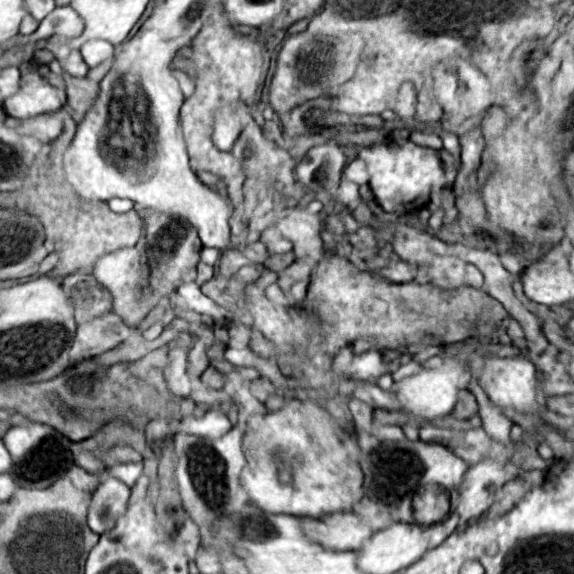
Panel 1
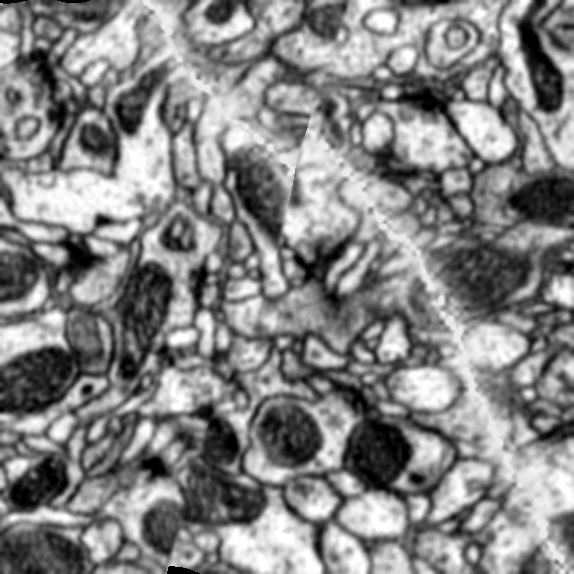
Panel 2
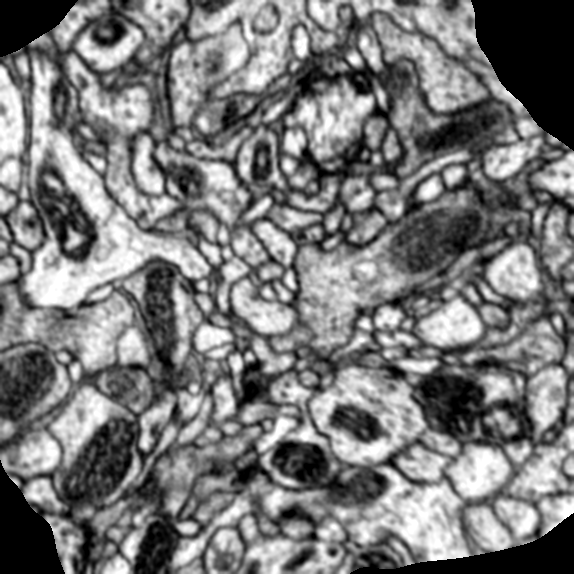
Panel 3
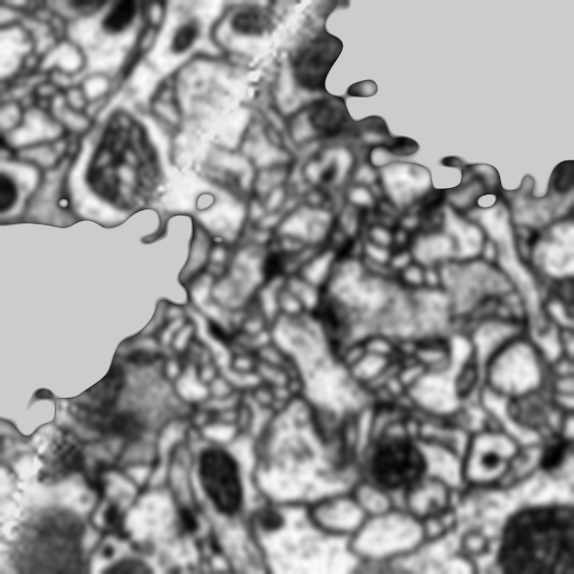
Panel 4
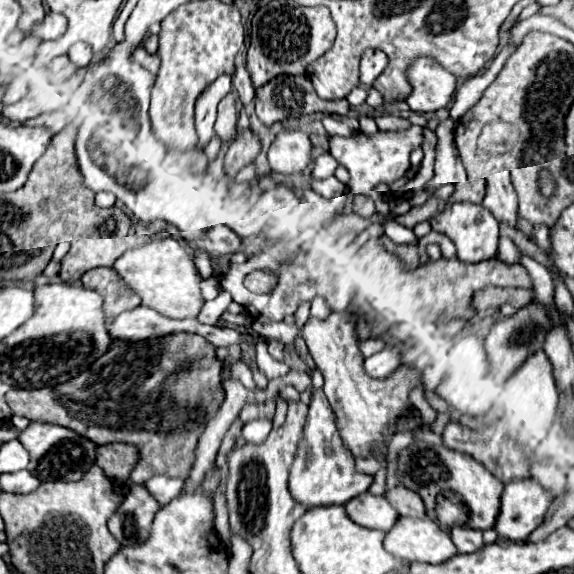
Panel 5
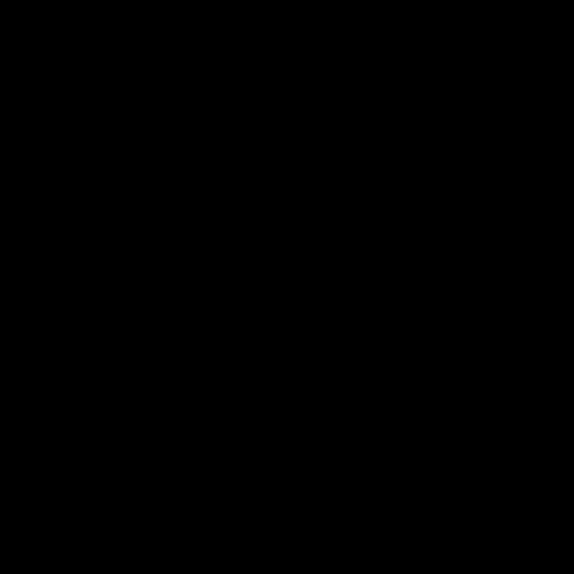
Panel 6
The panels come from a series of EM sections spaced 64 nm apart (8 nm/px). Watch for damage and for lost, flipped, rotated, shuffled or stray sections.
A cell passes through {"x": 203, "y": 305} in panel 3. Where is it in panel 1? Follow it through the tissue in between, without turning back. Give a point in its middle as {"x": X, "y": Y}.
{"x": 205, "y": 272}

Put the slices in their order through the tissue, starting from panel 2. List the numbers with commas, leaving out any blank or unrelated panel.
2, 3, 1, 4, 5

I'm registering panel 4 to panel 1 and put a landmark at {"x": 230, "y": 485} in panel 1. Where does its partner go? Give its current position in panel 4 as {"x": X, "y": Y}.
{"x": 240, "y": 483}

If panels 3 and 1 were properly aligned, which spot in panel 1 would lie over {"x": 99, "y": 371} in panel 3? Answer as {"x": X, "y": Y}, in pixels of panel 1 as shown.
{"x": 72, "y": 273}

